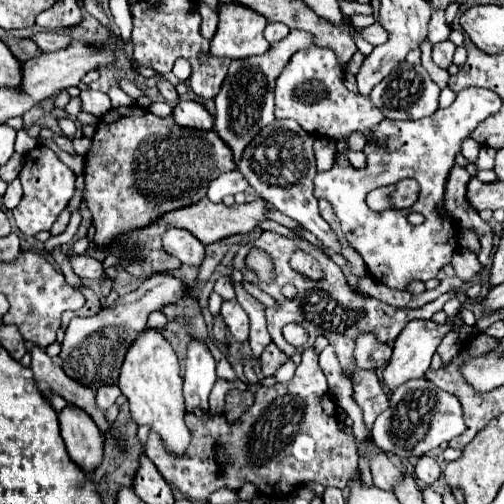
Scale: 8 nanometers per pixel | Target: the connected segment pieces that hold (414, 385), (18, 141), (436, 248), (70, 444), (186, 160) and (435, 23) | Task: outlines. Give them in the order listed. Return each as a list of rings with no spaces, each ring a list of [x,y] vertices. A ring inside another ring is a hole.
[[[411,379],[391,393],[389,407],[375,419],[373,441],[381,451],[409,459],[459,437],[463,431],[463,411],[455,395],[435,387],[429,379]]]
[[[25,129],[17,131],[14,144],[15,152],[26,155],[35,146],[37,146],[37,140],[28,136]]]
[[[469,87],[457,95],[447,107],[439,109],[421,121],[391,121],[383,119],[371,129],[371,139],[363,149],[367,157],[365,169],[333,165],[329,171],[317,171],[313,185],[315,197],[327,199],[341,221],[341,229],[349,245],[363,257],[367,271],[379,283],[391,289],[407,289],[411,281],[427,281],[437,277],[439,269],[451,263],[453,253],[459,247],[457,227],[447,221],[437,209],[445,209],[445,183],[455,165],[455,155],[461,151],[461,141],[487,117],[499,111],[499,97],[481,87]],[[401,179],[415,179],[421,187],[419,199],[409,209],[385,209],[373,211],[367,207],[365,197],[369,191],[385,185],[393,185]],[[411,211],[425,215],[425,223],[413,227],[407,221]]]
[[[67,405],[59,413],[59,429],[65,441],[69,457],[87,473],[95,471],[95,467],[103,459],[103,443],[105,437],[93,419],[79,407]]]
[[[137,105],[107,111],[97,123],[83,171],[83,199],[97,231],[97,249],[105,249],[123,231],[145,227],[167,211],[199,201],[215,177],[233,169],[233,153],[215,131],[185,129],[171,117],[159,119]]]
[[[433,11],[431,21],[429,21],[429,41],[435,45],[439,41],[445,41],[449,37],[451,29],[445,23],[445,13],[443,11]]]

